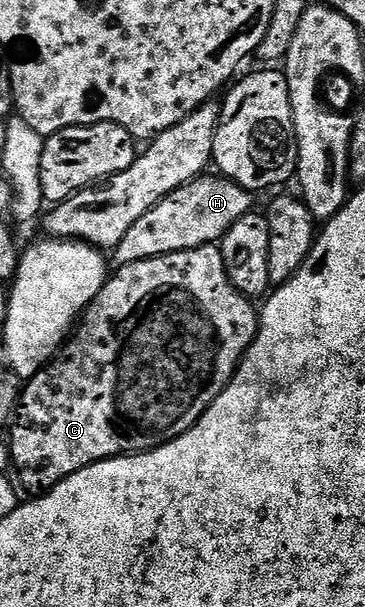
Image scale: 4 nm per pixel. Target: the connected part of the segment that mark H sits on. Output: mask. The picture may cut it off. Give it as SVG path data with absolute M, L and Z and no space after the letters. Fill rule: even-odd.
M205 173L198 179L191 179L186 185L171 191L157 207L146 213L146 217L138 217L138 221L130 225L126 237L122 237L122 241L111 252L111 262L121 268L134 261L219 244L224 234L242 216L253 210L252 199L253 192L239 187L235 181L225 179L219 173Z

